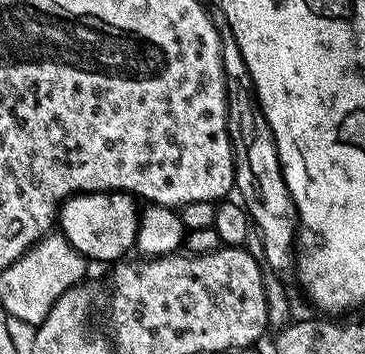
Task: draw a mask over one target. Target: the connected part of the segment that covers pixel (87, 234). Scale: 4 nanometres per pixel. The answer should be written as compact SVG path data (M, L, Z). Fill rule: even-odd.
M125 192L75 194L60 207L60 232L87 260L114 264L135 249L139 217L139 203Z

